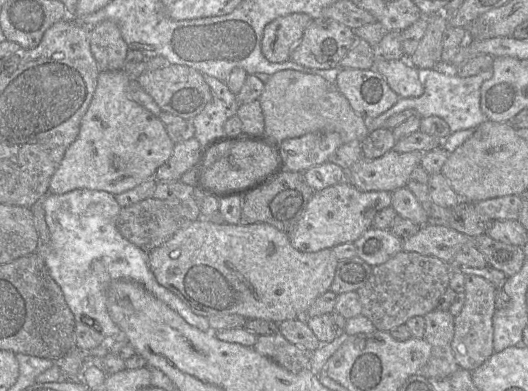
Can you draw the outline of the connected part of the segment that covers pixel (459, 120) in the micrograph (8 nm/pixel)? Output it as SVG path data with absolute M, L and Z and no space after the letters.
M443 67L422 71L423 94L415 98L399 98L386 112L374 119L367 119L369 121L369 131L383 128L387 119L407 109L415 110L421 118L438 116L447 122L452 132L443 141L442 145L442 147L451 154L473 135L475 129L480 124L488 120L480 108L480 89L483 82L489 80L492 76L492 68L469 77L461 77L454 71Z

